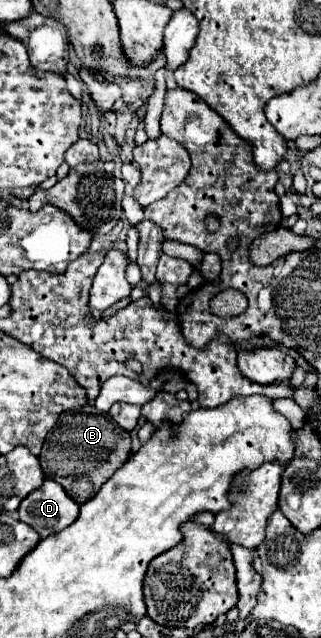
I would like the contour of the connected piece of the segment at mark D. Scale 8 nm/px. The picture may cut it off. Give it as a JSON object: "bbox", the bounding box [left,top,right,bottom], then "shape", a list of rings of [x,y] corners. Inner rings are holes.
{"bbox":[18,479,78,537],"shape":[[[46,479],[42,487],[34,489],[20,503],[18,515],[20,515],[20,521],[36,529],[38,535],[48,537],[76,521],[78,503],[66,495],[62,485]]]}

